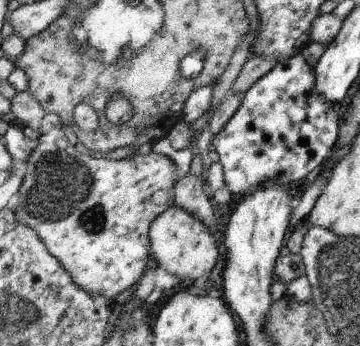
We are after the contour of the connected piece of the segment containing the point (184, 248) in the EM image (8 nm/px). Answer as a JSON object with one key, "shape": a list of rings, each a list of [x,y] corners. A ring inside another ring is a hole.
{"shape":[[[169,207],[153,222],[151,237],[155,265],[161,266],[182,280],[186,277],[196,280],[203,272],[209,272],[217,264],[219,250],[215,234],[211,234],[204,222],[185,209]]]}

